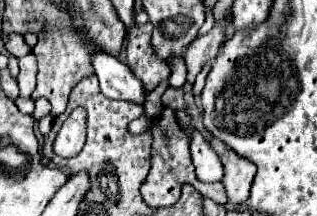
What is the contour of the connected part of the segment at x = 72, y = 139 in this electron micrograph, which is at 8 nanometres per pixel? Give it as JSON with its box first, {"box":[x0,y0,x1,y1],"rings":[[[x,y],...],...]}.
{"box":[54,107,87,158],"rings":[[[78,107],[69,115],[56,136],[54,153],[63,158],[75,157],[81,151],[86,140],[87,111]]]}

